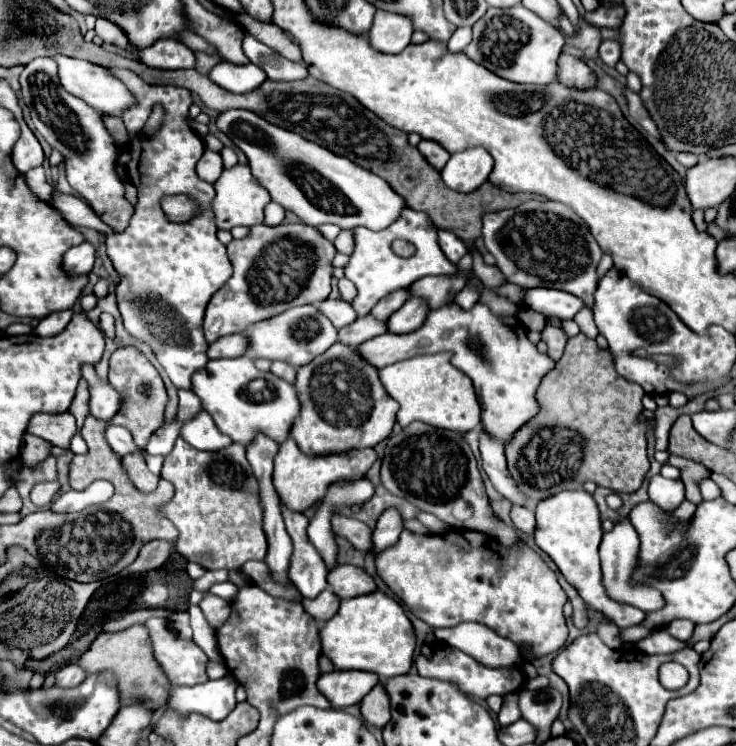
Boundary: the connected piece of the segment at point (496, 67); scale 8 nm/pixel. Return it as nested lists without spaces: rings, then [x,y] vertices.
[[[522,5],[512,9],[494,9],[490,7],[482,19],[478,19],[472,27],[474,37],[472,43],[464,49],[464,53],[484,65],[488,71],[514,81],[514,83],[534,83],[546,85],[556,79],[556,61],[564,47],[564,33],[554,25],[542,21],[538,15],[528,11]]]

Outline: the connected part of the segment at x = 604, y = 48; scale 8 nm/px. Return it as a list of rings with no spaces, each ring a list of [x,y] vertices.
[[[602,41],[602,45],[600,45],[600,59],[608,67],[614,67],[620,61],[620,43],[618,41]]]

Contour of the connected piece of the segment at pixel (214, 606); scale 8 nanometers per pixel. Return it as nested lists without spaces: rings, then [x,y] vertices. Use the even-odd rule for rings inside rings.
[[[206,593],[198,607],[202,609],[202,613],[204,613],[206,621],[210,623],[210,627],[214,627],[214,629],[218,629],[230,615],[230,603],[216,597],[216,595],[212,595],[212,593]]]

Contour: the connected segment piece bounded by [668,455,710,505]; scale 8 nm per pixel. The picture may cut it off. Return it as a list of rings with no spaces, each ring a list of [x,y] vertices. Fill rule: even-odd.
[[[670,455],[668,463],[674,465],[674,467],[678,467],[682,471],[682,481],[686,485],[686,499],[690,503],[694,503],[694,505],[700,505],[702,497],[700,497],[700,491],[698,491],[698,481],[704,479],[704,477],[708,477],[710,471],[702,463],[696,463],[696,461],[678,457],[678,455]]]

